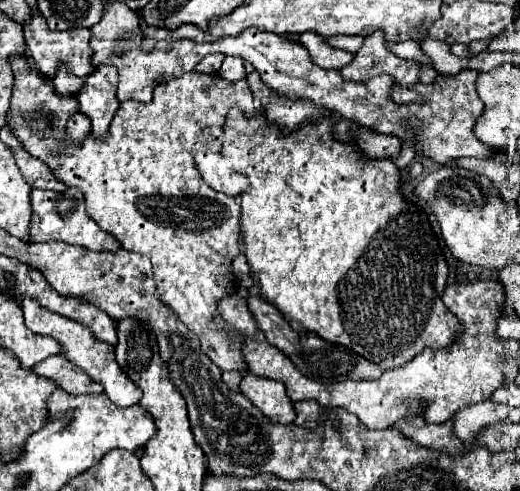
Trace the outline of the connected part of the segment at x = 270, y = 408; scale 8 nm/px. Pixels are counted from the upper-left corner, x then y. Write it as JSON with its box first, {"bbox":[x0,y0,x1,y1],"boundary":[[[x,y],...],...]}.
{"bbox":[241,373,295,423],"boundary":[[[247,373],[241,381],[241,393],[273,423],[293,423],[295,407],[287,397],[283,383]]]}

